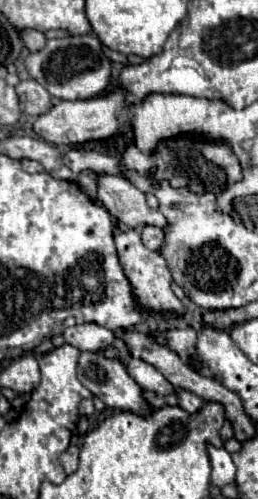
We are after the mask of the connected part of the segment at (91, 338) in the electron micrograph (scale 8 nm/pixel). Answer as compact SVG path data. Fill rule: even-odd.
M81 323L67 327L63 331L63 337L69 345L81 349L81 351L105 351L115 341L115 331L97 325L97 323Z

